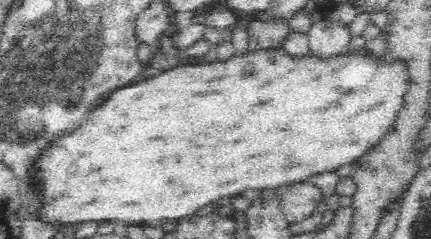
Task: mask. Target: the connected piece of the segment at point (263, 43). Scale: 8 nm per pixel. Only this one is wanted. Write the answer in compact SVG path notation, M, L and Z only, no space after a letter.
M249 18L250 36L247 46L248 52L261 51L264 49L279 48L291 35L289 24L272 23L262 24Z

